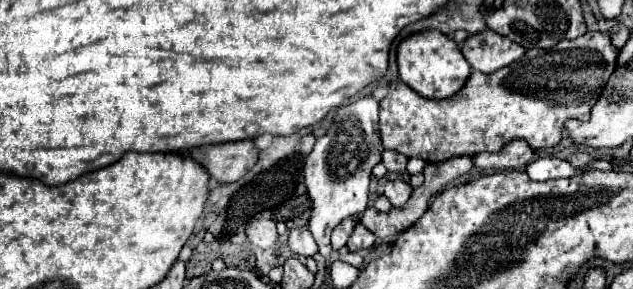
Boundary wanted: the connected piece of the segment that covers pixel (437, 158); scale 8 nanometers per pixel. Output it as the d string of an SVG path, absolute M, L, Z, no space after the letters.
M587 31L585 35L573 41L561 41L551 49L527 49L525 57L519 61L495 71L481 73L473 71L459 93L449 99L425 99L403 81L393 79L389 91L381 101L379 113L379 131L385 149L397 151L405 157L419 157L425 163L441 163L453 155L477 155L483 151L499 151L505 143L515 137L527 139L533 149L553 147L561 141L563 123L567 119L587 121L593 103L599 99L605 89L607 79L615 69L617 49L611 45L609 33Z

